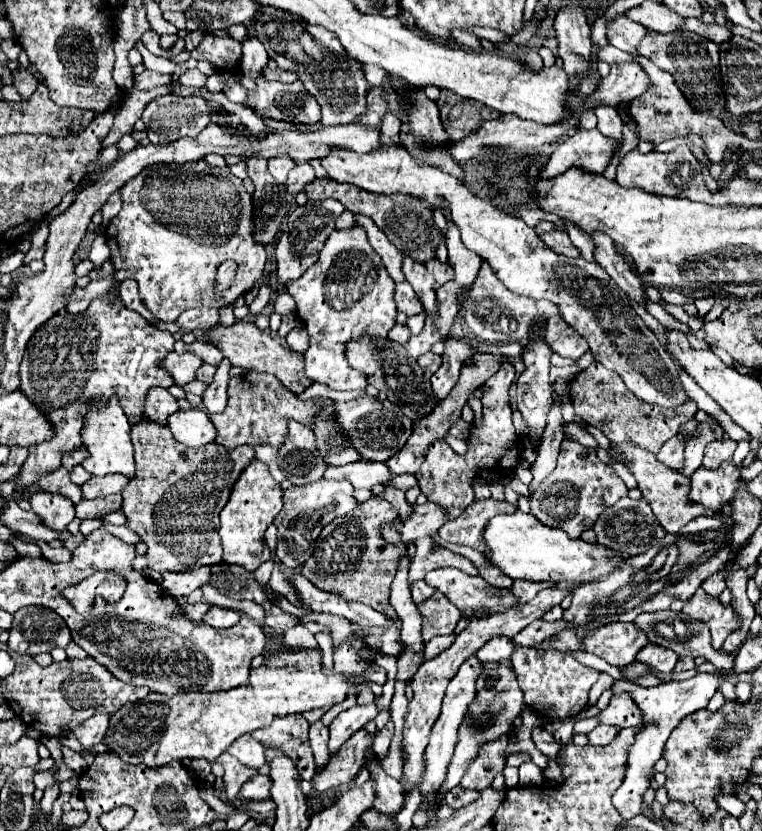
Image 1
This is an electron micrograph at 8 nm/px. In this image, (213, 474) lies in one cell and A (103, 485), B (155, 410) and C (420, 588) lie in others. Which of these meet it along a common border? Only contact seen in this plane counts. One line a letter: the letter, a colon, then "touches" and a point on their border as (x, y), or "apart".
A: touches (127, 484)
B: touches (154, 420)
C: apart

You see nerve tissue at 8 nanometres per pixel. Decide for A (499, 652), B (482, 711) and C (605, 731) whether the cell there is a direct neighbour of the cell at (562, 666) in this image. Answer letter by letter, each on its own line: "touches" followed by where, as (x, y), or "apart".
A: touches (512, 653)
B: touches (518, 684)
C: apart

